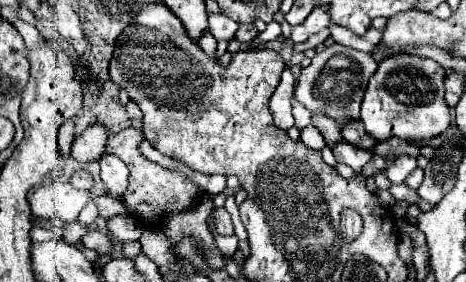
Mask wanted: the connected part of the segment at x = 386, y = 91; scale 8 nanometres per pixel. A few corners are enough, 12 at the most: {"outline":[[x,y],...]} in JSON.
{"outline":[[414,54],[380,62],[360,118],[376,140],[446,132],[446,70]]}

